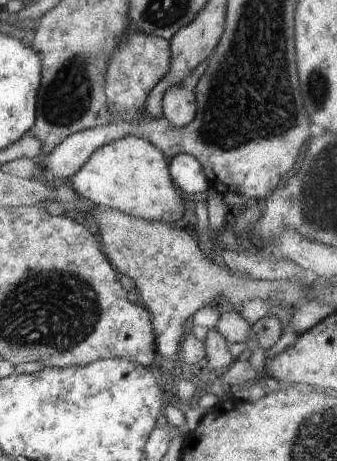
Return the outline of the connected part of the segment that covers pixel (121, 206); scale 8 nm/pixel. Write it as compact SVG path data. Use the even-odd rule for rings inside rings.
M129 135L98 148L69 179L74 192L97 207L115 209L146 221L183 222L185 208L180 190L170 177L163 153L147 139Z

